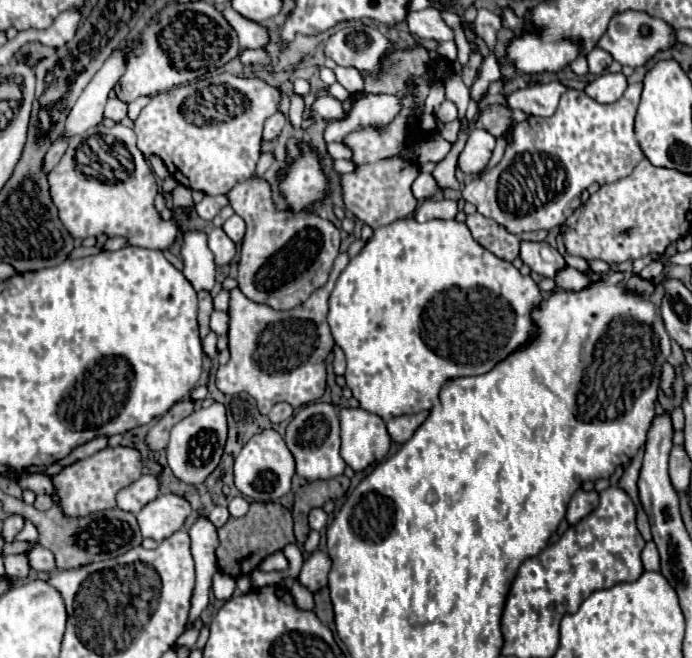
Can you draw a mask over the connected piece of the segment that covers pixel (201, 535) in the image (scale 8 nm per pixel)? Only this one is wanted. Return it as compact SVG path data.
M200 516L188 528L188 534L192 540L192 556L196 562L196 588L192 594L190 616L186 622L186 628L192 628L194 622L200 618L202 610L206 610L206 606L208 606L212 576L218 572L218 564L216 564L218 534L216 534L214 524L204 516Z

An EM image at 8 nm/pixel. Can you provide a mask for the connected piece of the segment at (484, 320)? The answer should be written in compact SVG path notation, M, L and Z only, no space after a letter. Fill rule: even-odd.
M414 218L396 220L392 224L380 226L374 230L372 238L364 244L364 248L348 262L344 272L338 276L336 286L328 298L328 324L332 330L332 336L336 344L346 354L346 382L352 390L354 398L360 402L362 410L368 410L376 416L380 416L384 422L388 422L394 416L402 414L416 414L422 410L430 410L434 402L438 400L440 388L454 378L462 376L480 376L490 372L498 362L508 358L512 352L528 344L536 336L536 326L532 322L532 310L542 302L542 292L536 286L536 282L530 276L522 276L510 262L496 258L492 252L482 248L470 234L468 226L458 220L428 220L428 222L416 222Z

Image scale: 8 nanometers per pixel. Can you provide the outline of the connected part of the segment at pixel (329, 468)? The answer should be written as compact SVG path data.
M314 402L304 406L286 428L286 446L296 460L296 474L304 480L330 480L344 472L346 462L340 456L340 424L332 404Z

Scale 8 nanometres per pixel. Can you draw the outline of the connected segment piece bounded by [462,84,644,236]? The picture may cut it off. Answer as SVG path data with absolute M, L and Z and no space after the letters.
M630 84L624 96L612 104L600 104L592 100L584 90L570 90L562 94L558 112L554 116L550 118L530 116L528 120L516 126L514 142L508 144L500 164L484 172L482 176L474 178L462 190L464 200L472 202L482 216L496 220L516 236L528 230L550 230L560 226L582 204L580 196L590 184L594 182L610 184L620 178L626 178L644 158L634 136L634 116L638 110L640 94L642 94L642 84Z

